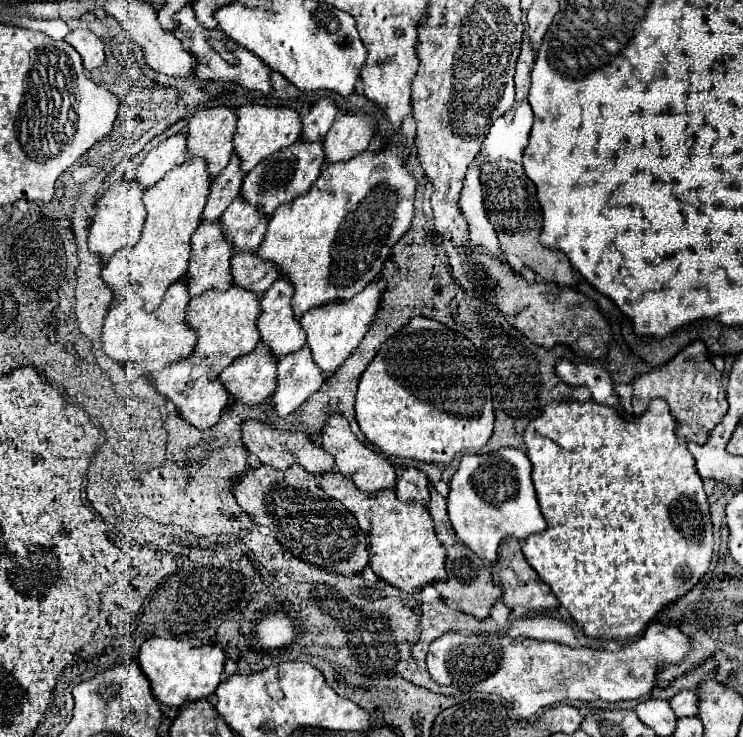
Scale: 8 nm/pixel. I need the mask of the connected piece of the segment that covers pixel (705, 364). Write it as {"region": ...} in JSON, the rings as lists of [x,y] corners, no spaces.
{"region":[[[693,342],[685,346],[667,364],[653,368],[647,374],[641,374],[631,386],[633,386],[633,398],[631,398],[633,412],[641,414],[645,412],[647,404],[653,398],[663,398],[669,404],[671,414],[679,424],[677,436],[684,438],[687,442],[705,444],[711,430],[723,420],[727,412],[727,396],[725,396],[725,386],[721,382],[721,372],[713,368],[703,342]]]}

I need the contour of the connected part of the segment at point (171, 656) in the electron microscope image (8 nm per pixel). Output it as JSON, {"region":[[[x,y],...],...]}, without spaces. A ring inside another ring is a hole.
{"region":[[[149,638],[141,644],[139,666],[151,684],[153,696],[163,706],[181,708],[189,702],[205,700],[217,690],[225,666],[225,652],[221,646],[213,644],[195,648],[189,646],[189,642],[179,642],[173,638]]]}

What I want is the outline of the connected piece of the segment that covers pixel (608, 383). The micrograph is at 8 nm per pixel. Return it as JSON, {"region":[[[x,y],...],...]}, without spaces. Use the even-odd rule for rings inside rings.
{"region":[[[559,360],[555,370],[561,376],[561,380],[565,380],[569,386],[587,386],[593,392],[591,396],[593,402],[613,406],[621,416],[625,416],[619,394],[615,390],[615,382],[605,368],[588,363],[573,364],[569,360]]]}

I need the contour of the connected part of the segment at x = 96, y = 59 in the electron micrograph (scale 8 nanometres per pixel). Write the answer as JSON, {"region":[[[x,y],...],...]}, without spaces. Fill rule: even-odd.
{"region":[[[73,30],[65,36],[65,42],[71,44],[79,56],[83,58],[83,68],[87,72],[99,68],[105,62],[105,52],[103,52],[103,42],[89,30]]]}

